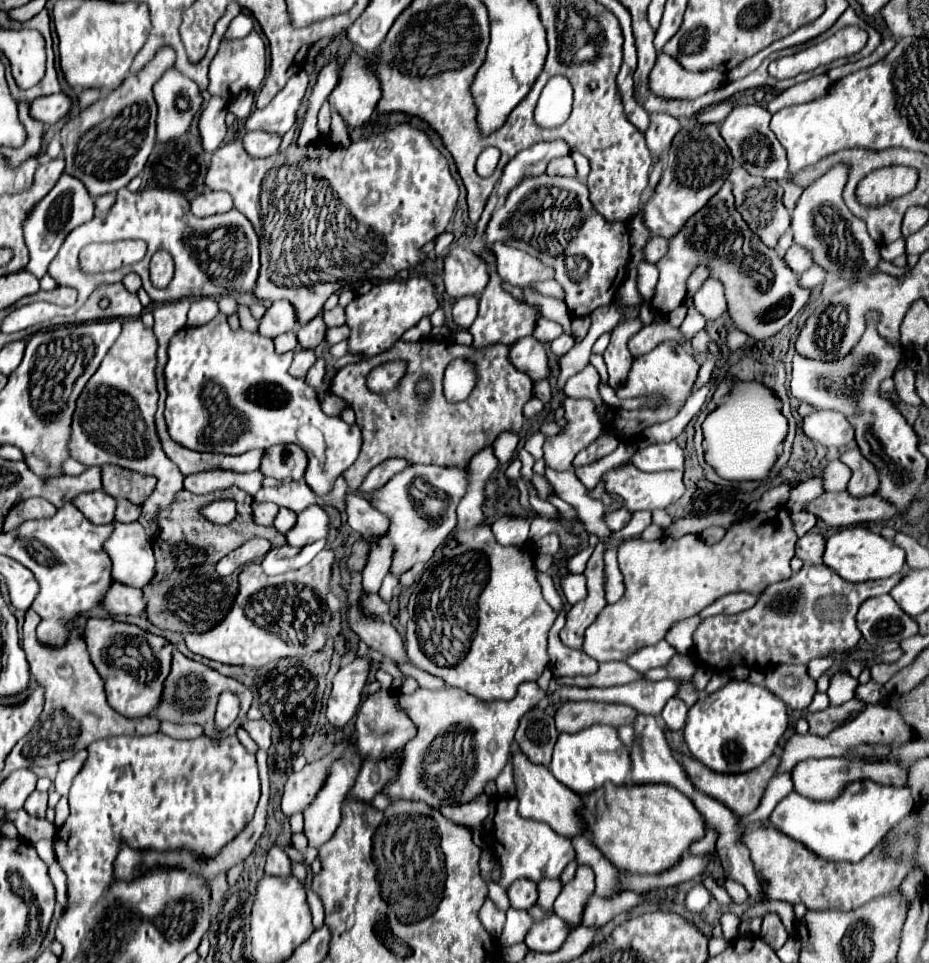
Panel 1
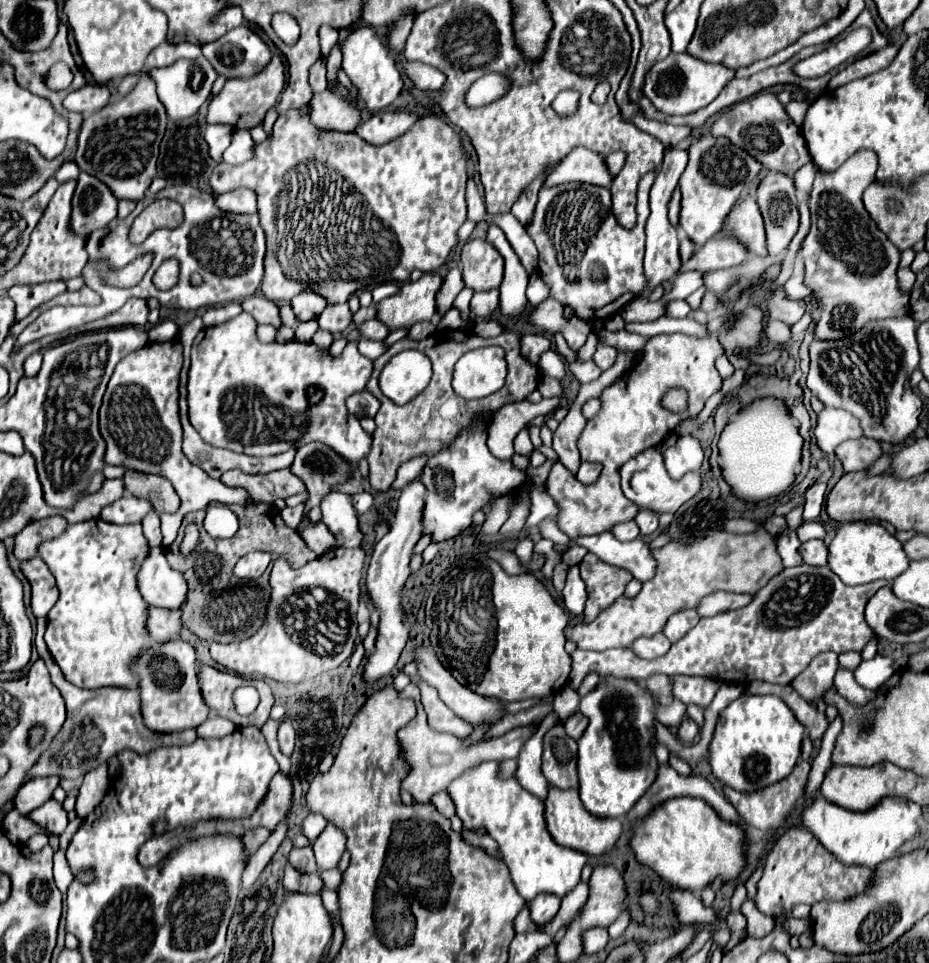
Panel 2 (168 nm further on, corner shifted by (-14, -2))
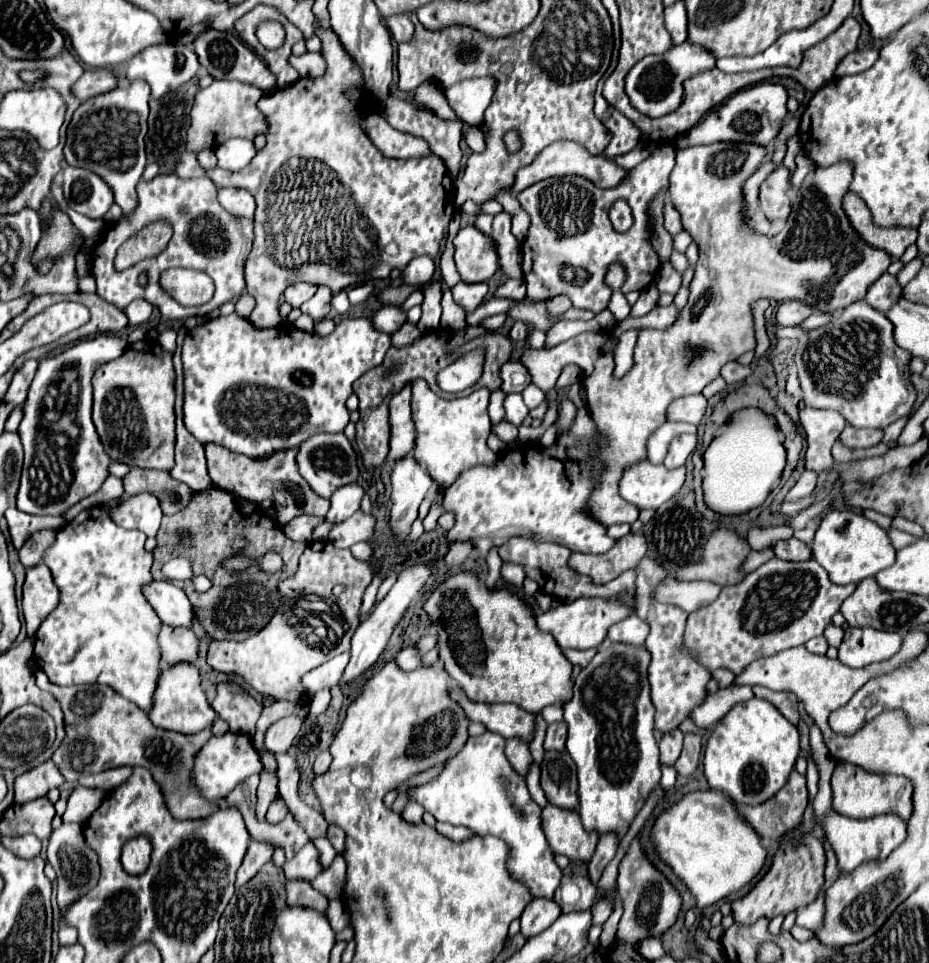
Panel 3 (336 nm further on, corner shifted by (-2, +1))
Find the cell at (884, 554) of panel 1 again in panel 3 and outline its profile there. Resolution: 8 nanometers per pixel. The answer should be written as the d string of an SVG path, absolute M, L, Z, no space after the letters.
M832 510L822 518L822 524L816 530L812 542L812 556L836 584L850 584L850 582L858 584L864 578L876 576L880 570L892 566L896 550L888 534L878 524L864 518L860 512Z

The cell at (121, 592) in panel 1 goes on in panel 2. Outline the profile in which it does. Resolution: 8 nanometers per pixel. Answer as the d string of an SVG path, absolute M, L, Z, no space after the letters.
M150 607L148 631L152 635L152 641L158 645L172 639L180 639L182 631L180 611L160 611L158 607Z

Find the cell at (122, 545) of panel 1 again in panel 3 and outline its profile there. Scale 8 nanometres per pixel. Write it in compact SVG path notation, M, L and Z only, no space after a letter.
M152 580L152 584L144 586L144 598L148 600L148 604L152 604L164 624L190 628L194 620L192 604L188 602L186 594L172 582Z

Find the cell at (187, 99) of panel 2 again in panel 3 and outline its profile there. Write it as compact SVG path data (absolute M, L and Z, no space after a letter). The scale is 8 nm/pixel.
M176 42L176 44L156 44L152 48L146 48L144 52L140 52L140 56L134 56L128 66L126 66L126 78L132 82L132 80L146 80L152 88L152 98L160 98L160 96L166 96L168 92L174 92L176 88L180 88L184 82L192 80L198 72L200 64L198 64L198 58L196 54Z

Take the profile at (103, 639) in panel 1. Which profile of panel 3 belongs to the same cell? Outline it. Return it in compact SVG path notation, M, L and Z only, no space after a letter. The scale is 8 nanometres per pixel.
M176 664L176 668L168 668L168 666L160 668L160 680L156 682L154 702L152 708L148 710L148 718L158 728L184 732L184 734L200 732L214 722L216 712L212 710L212 706L204 696L196 664Z

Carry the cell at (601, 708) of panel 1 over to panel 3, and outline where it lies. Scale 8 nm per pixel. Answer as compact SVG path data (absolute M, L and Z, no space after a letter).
M554 722L554 724L548 724L548 730L546 730L546 740L544 740L544 748L550 750L550 748L556 748L556 750L564 750L564 744L566 744L566 722Z

